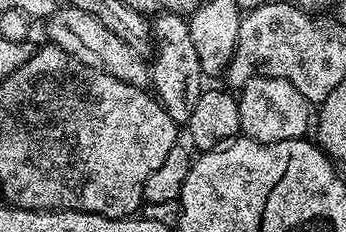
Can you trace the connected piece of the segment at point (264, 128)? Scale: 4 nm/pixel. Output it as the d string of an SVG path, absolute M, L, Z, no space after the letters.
M258 77L243 86L238 94L242 136L260 145L297 141L308 136L307 128L313 125L313 105L285 79Z

